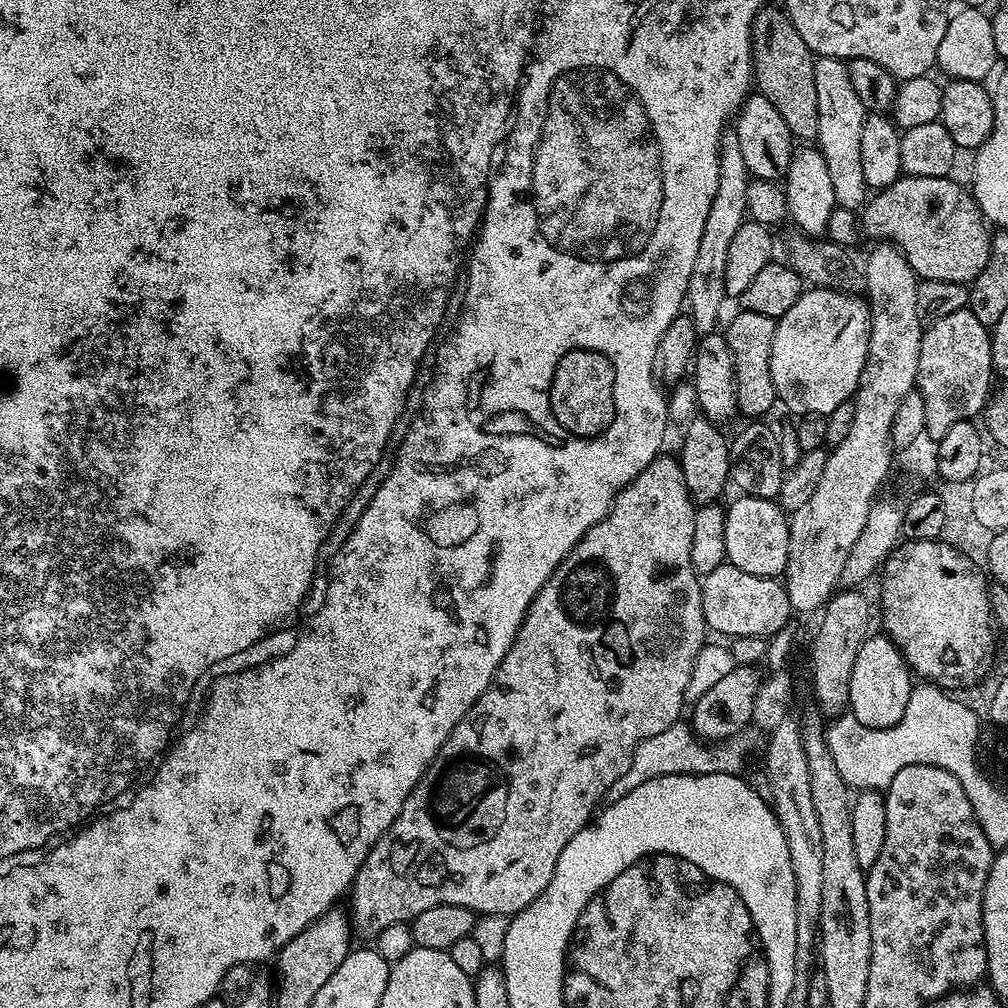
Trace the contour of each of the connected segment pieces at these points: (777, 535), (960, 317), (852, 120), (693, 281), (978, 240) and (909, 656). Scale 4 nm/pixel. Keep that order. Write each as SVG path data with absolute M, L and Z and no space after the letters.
M737 495L732 505L727 505L726 522L726 560L755 576L783 577L786 558L790 550L788 533L789 517L775 499Z
M968 307L946 318L931 321L920 337L916 388L926 402L924 436L938 442L954 422L972 420L984 411L994 388L992 334L989 325L978 322Z
M816 56L814 66L814 90L818 90L818 134L815 143L820 149L822 158L826 158L826 167L830 169L830 179L834 181L834 198L842 208L859 209L865 203L866 185L862 178L862 122L865 110L862 102L858 102L858 94L850 83L848 65L843 60L835 60L829 56Z
M725 131L720 139L720 165L718 166L718 190L714 194L714 202L710 206L710 214L706 214L706 226L702 226L702 242L698 242L698 258L694 258L694 274L690 274L690 286L686 297L686 308L690 313L697 332L717 331L716 323L720 320L720 307L726 303L724 295L724 271L726 270L726 250L730 250L730 242L734 234L743 226L748 207L746 206L746 190L750 183L748 167L742 158L742 149L738 146L735 131Z
M901 175L889 188L877 191L876 196L859 209L859 227L872 236L880 236L881 241L891 242L899 248L900 253L910 262L917 277L923 280L958 282L968 284L975 280L978 273L989 260L991 233L973 199L971 193L951 177L922 178L921 176Z
M941 539L904 540L884 560L883 574L878 599L883 613L882 628L888 639L896 643L896 649L903 654L909 669L921 681L945 690L968 688L978 683L984 676L980 667L990 667L996 656L997 635L987 600L989 581L982 568L966 554L959 553L954 545L948 545Z

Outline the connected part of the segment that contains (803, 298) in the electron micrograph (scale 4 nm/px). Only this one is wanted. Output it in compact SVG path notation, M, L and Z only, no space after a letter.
M809 287L800 297L798 302L794 302L794 306L790 306L790 310L786 310L786 314L782 314L776 320L776 329L774 330L774 342L770 350L770 374L774 378L774 386L776 394L781 405L785 404L792 412L797 412L797 417L805 416L822 416L827 418L832 411L836 410L842 403L851 401L856 394L856 387L860 381L860 375L864 369L866 362L866 354L868 353L868 343L870 342L870 314L868 313L868 301L859 295L848 295L847 292L837 292L830 288Z

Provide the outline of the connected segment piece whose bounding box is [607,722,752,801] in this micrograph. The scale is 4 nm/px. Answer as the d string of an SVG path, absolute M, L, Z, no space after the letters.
M678 722L670 726L670 730L662 730L662 734L654 734L654 738L646 738L640 743L638 750L634 750L634 759L630 761L626 774L622 774L622 778L610 786L607 799L626 798L626 794L630 794L630 790L638 790L642 782L663 776L701 776L711 772L734 776L743 773L751 748L752 740L748 734L731 736L728 740L719 741L718 746L713 746L701 740L687 723Z

